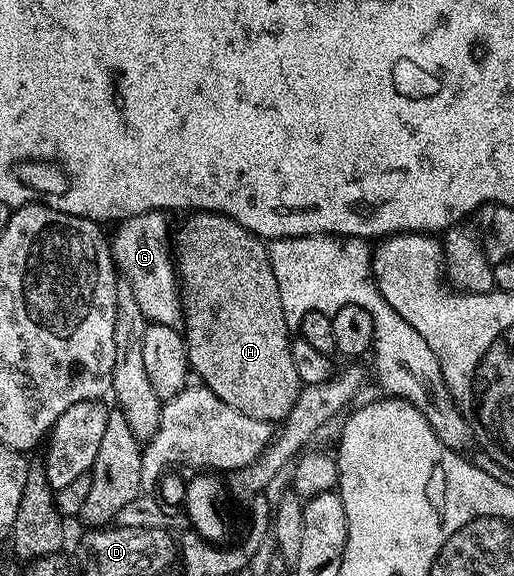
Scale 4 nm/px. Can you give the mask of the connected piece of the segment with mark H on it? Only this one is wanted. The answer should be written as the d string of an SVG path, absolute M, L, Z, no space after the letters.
M194 212L187 216L190 217L179 228L177 225L173 233L172 252L180 281L190 370L234 410L257 421L281 423L294 408L304 386L292 362L292 329L286 324L284 306L280 306L280 286L276 286L276 274L272 274L267 241L218 212Z

